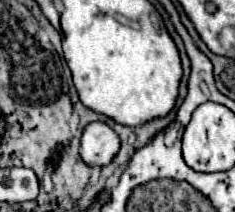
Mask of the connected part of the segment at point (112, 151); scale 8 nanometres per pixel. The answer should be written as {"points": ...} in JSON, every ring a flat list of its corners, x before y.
{"points":[[94,121,84,129,80,155,86,165,104,167,112,163,118,149,120,149,120,139,106,123]]}

